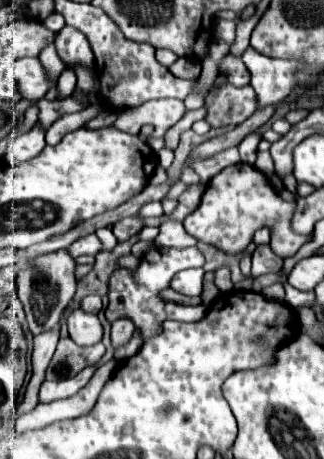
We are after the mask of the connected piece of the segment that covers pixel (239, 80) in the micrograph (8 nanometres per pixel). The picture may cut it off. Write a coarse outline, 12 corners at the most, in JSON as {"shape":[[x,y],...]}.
{"shape":[[232,56],[220,62],[234,86],[246,86],[250,74],[246,66]]}

